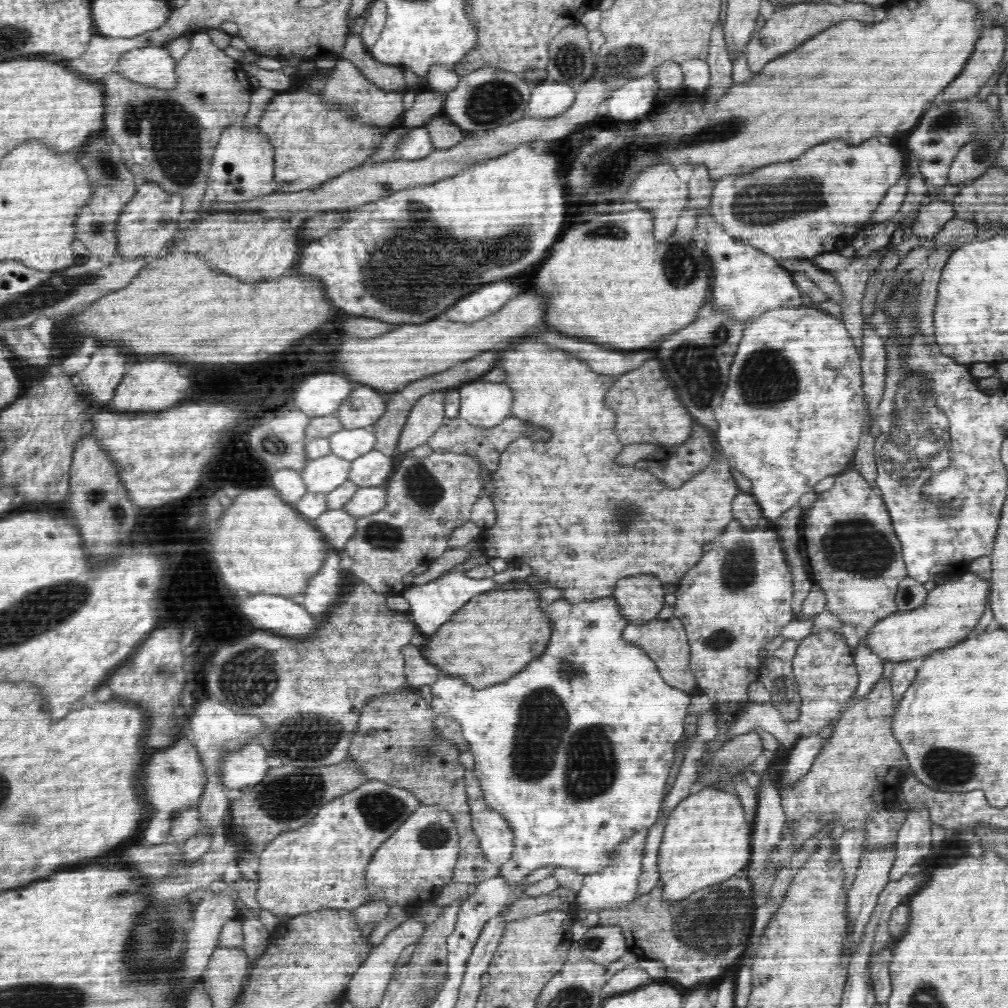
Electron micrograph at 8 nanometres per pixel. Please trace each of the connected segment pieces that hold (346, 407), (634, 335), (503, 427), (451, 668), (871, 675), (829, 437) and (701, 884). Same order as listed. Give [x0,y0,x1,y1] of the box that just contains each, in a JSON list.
[[336,386,387,428],[534,208,715,350],[427,416,533,473],[420,584,552,688],[854,642,885,700],[715,303,864,521],[659,787,753,903]]

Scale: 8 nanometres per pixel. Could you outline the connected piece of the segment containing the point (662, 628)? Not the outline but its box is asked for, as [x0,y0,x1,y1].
[623,616,697,695]

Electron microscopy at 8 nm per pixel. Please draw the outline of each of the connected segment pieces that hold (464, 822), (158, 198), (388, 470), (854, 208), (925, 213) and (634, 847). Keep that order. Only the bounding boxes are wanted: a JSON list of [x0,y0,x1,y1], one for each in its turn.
[[346,689,500,886],[118,182,183,260],[348,449,394,488],[712,137,906,259],[911,201,956,238],[575,827,650,912]]

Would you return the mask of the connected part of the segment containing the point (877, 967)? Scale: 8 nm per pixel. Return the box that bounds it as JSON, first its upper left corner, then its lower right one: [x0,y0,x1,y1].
[870,945,893,1005]

